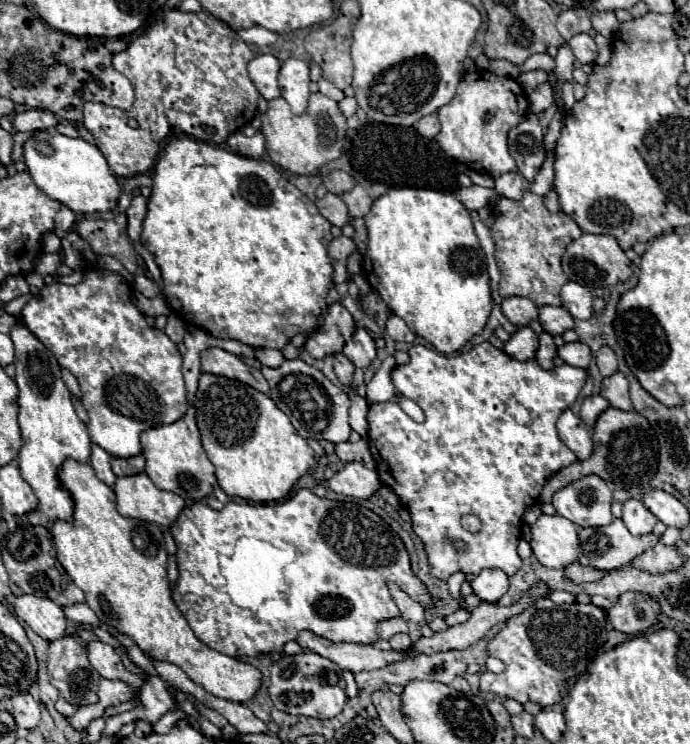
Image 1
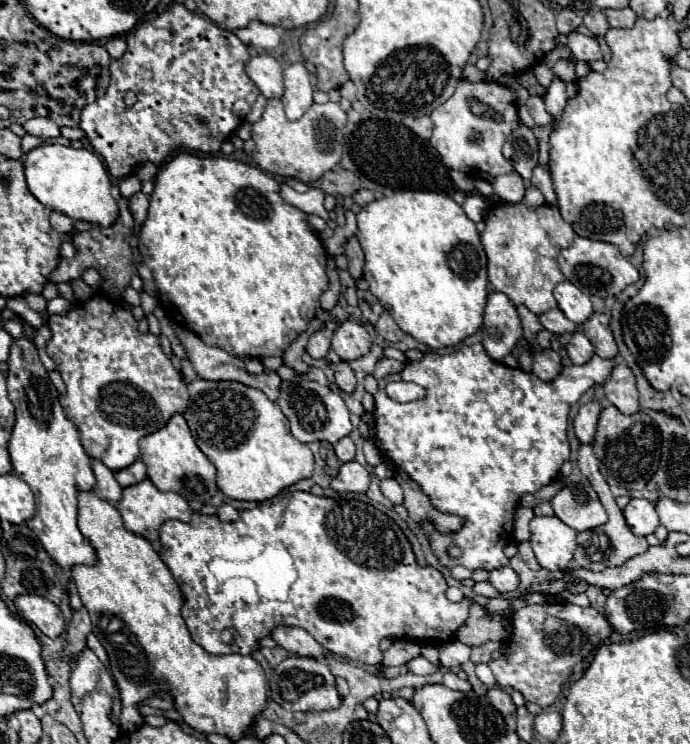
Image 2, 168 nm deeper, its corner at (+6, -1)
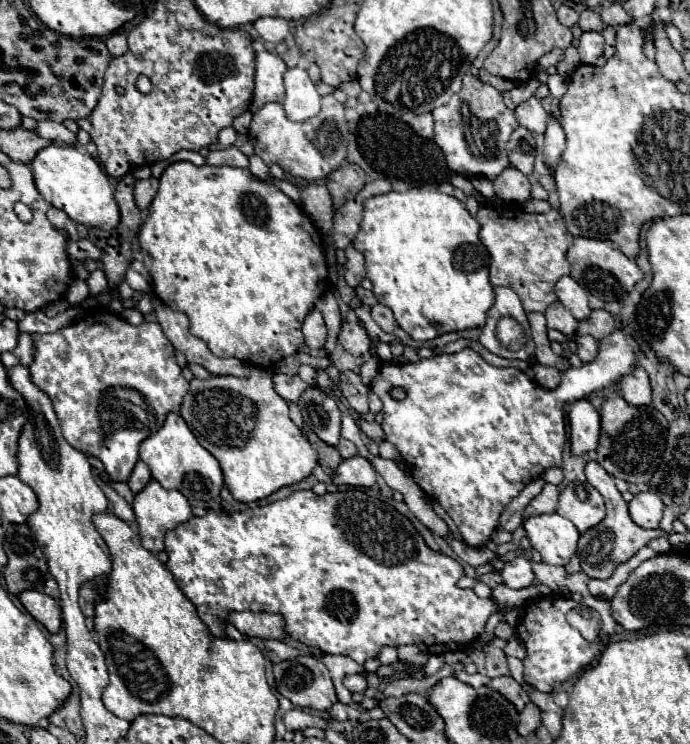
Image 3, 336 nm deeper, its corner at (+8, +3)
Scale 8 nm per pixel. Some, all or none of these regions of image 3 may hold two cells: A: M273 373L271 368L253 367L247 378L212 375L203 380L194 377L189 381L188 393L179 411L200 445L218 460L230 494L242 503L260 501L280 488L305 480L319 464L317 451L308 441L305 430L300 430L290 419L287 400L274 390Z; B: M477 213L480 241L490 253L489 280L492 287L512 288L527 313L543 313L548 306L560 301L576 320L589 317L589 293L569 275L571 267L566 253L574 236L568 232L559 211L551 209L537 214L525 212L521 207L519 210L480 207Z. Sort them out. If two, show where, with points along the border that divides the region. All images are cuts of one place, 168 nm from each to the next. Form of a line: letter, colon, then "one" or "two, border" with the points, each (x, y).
A: one
B: two, border (568, 275), (562, 275), (555, 282), (554, 293), (558, 300)

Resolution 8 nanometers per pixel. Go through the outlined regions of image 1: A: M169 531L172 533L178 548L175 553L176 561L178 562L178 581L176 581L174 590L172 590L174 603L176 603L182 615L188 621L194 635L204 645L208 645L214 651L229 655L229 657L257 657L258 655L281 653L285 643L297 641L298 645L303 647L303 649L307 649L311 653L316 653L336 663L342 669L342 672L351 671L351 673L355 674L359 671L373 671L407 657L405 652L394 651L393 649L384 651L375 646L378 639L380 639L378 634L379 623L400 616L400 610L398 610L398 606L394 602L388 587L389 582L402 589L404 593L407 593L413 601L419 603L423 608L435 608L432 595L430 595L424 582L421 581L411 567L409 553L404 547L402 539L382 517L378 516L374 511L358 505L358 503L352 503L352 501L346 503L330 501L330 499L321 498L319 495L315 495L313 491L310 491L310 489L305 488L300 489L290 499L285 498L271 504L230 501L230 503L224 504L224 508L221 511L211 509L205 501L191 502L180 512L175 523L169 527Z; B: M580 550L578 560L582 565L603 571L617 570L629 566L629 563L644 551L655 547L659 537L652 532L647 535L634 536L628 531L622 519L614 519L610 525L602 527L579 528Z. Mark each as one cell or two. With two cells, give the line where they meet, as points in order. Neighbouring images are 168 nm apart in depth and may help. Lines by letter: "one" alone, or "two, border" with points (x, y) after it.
A: two, border (295, 640), (306, 629), (333, 642), (356, 642), (374, 646)
B: one

